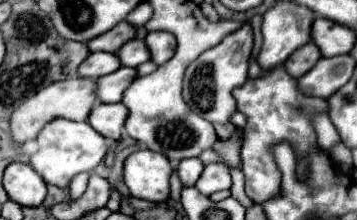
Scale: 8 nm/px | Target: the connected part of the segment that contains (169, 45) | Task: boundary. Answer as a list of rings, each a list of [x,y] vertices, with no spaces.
[[[167,31],[147,33],[145,45],[147,45],[149,53],[151,53],[151,61],[157,63],[157,65],[163,65],[175,53],[175,37],[171,33],[167,33]]]

